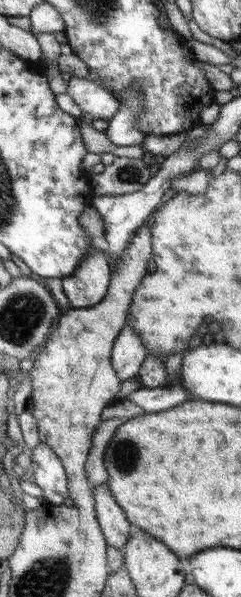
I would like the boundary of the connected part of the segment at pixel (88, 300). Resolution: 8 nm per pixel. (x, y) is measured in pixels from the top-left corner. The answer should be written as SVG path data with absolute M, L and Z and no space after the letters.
M103 246L89 250L79 268L71 276L61 279L63 292L73 308L91 308L105 298L111 278L110 260L106 253Z

